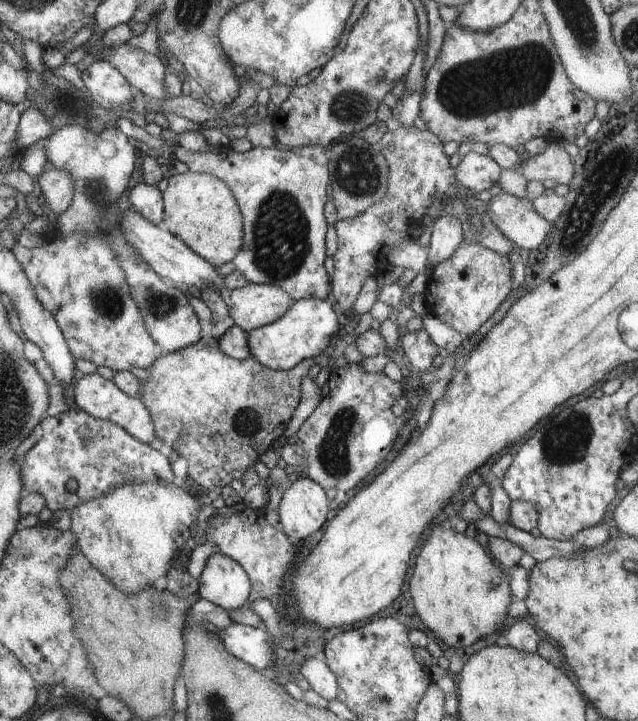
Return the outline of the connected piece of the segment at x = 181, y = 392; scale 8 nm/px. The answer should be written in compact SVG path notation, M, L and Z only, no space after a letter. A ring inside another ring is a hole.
M202 337L194 346L159 355L149 368L150 380L142 381L142 401L153 415L160 444L170 445L187 460L187 481L207 492L218 486L230 485L232 480L242 481L246 470L258 462L260 454L264 454L278 436L283 436L286 424L300 402L302 378L314 364L314 360L309 359L292 370L268 370L251 356L238 360L227 355L216 337Z

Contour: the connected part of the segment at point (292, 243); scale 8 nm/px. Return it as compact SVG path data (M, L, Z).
M175 145L173 159L185 162L190 171L208 173L222 179L232 191L242 213L242 248L233 263L249 283L280 286L296 302L310 296L330 296L330 278L324 270L324 260L328 256L324 246L324 232L328 232L324 204L328 200L326 188L328 182L332 182L332 176L328 176L328 158L324 156L322 146L288 147L288 150L275 146L252 147L246 152L235 152L228 147L213 152L194 152Z

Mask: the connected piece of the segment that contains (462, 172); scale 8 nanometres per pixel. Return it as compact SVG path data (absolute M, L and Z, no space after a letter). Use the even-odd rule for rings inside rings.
M468 152L461 158L460 164L455 168L456 184L461 183L468 190L482 192L488 190L495 182L500 180L501 166L490 158L490 155L481 155Z

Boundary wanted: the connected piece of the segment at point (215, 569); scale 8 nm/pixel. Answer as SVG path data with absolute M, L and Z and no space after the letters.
M221 552L212 554L206 560L206 566L204 566L198 579L200 588L198 588L196 596L212 602L216 606L222 606L228 611L240 609L242 604L248 600L248 596L251 596L250 590L253 590L253 586L250 584L252 579L245 567Z

